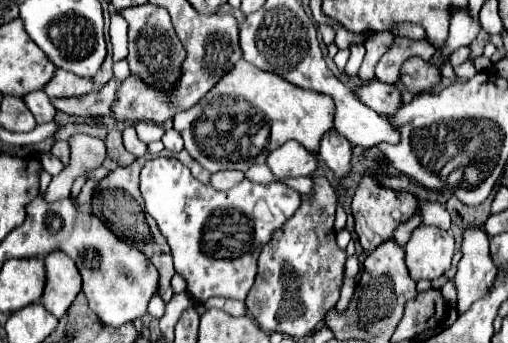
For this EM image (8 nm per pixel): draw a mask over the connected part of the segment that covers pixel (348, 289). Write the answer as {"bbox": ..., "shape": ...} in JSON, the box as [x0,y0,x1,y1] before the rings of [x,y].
{"bbox":[337,278,357,310],"shape":[[[345,278],[345,280],[343,280],[343,286],[341,286],[341,298],[339,298],[339,302],[337,302],[337,310],[345,310],[345,308],[347,308],[349,300],[351,300],[351,296],[353,296],[355,284],[357,284],[355,278]]]}

